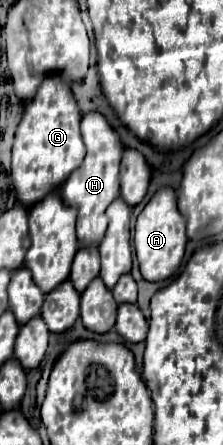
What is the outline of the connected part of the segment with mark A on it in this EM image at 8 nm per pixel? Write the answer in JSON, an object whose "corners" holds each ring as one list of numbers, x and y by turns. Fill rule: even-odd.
{"corners":[[161,189,145,205,143,213,137,219,135,237,133,237,139,269,141,269,141,275,145,281,157,283,157,281,165,281,171,275,175,275,175,271,179,269,179,265,183,261,183,253,185,253,185,243,187,243,185,225,187,225,187,221,177,211,177,199,175,199,173,189]]}

